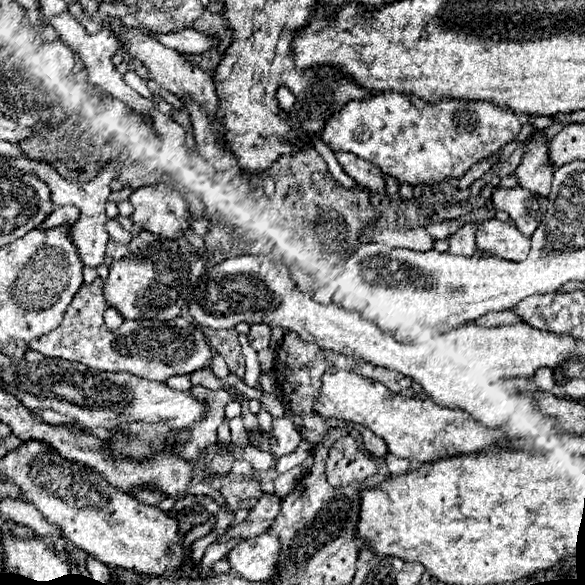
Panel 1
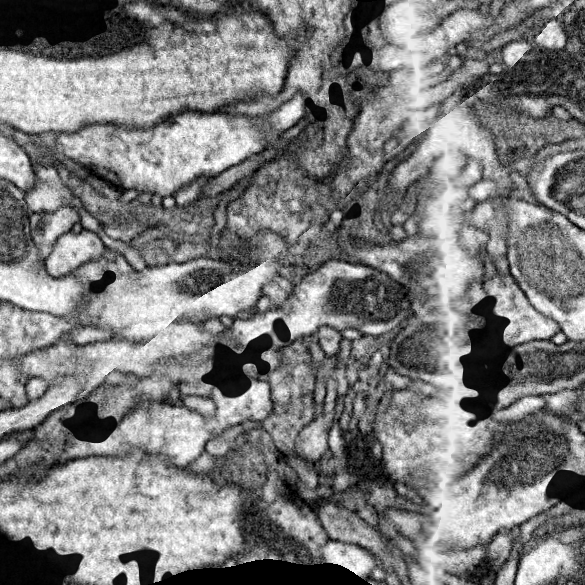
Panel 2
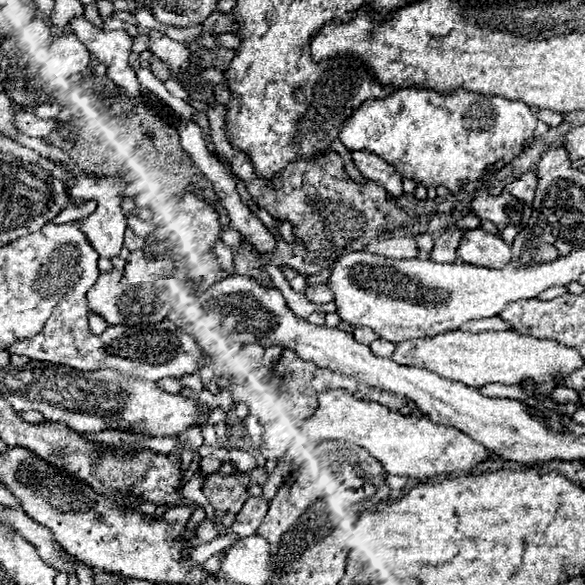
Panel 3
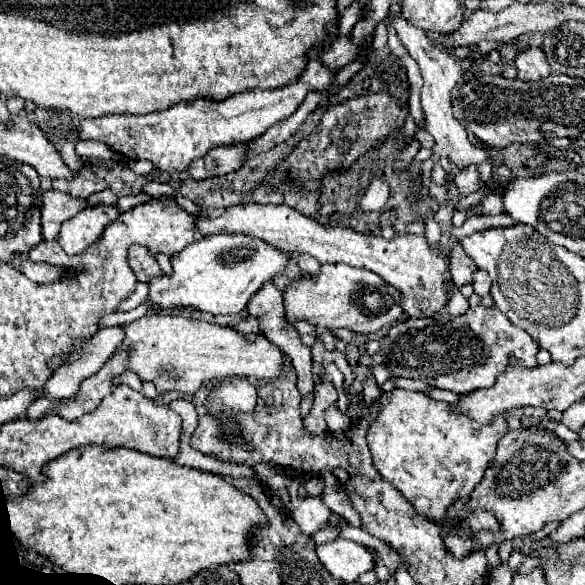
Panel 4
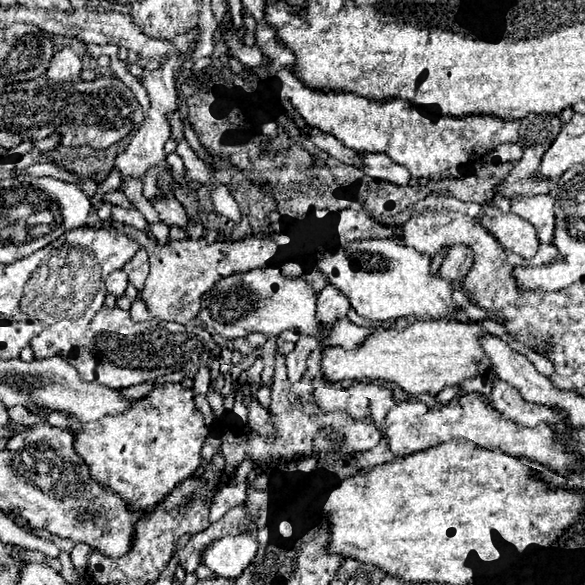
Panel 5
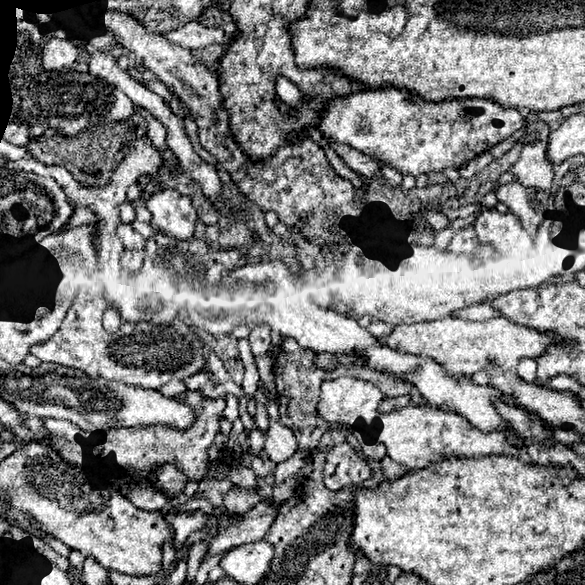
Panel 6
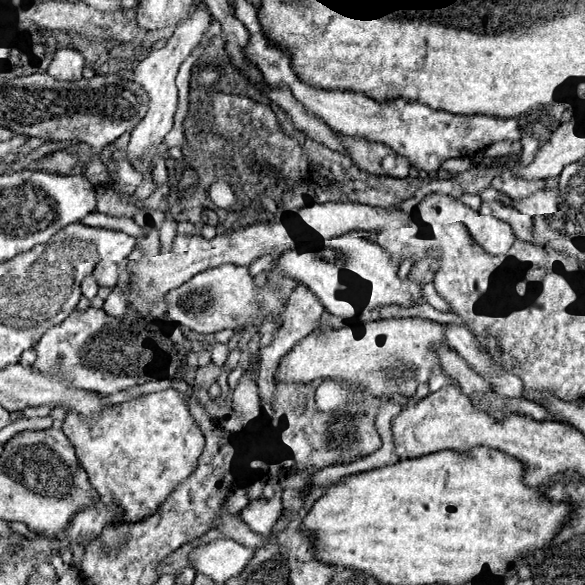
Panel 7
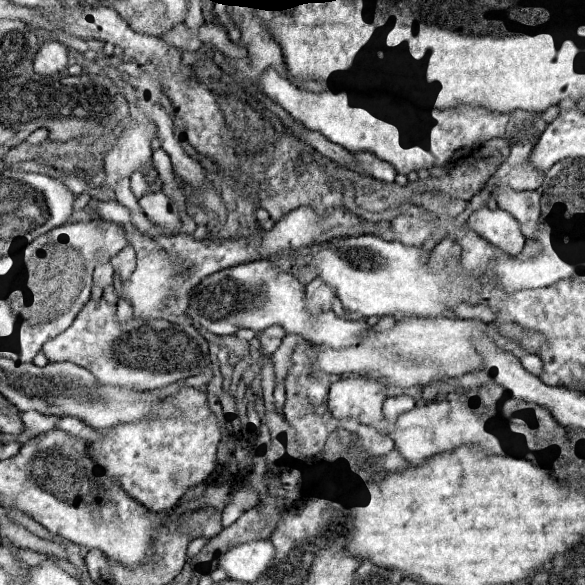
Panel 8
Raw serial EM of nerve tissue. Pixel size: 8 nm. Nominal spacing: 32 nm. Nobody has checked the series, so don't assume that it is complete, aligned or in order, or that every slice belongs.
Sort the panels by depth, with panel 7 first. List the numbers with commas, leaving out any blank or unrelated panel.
7, 4, 5, 8, 2, 6, 1, 3

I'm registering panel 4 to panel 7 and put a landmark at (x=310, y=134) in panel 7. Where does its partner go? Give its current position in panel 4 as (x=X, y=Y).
(x=288, y=135)

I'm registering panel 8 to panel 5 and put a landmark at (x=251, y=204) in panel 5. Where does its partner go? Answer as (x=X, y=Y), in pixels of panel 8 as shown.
(x=238, y=200)

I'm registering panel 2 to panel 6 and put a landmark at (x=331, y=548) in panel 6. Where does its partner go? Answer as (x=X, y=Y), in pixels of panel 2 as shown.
(x=259, y=548)

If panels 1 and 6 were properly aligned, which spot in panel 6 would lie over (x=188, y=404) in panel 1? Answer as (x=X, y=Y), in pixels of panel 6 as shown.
(x=186, y=410)

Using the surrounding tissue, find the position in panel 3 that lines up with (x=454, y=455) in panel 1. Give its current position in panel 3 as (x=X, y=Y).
(x=450, y=474)

